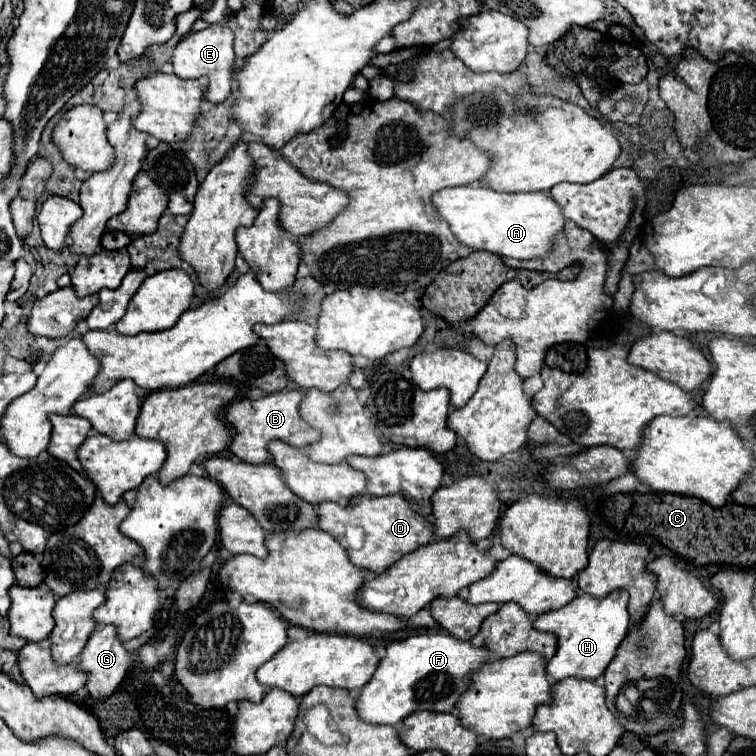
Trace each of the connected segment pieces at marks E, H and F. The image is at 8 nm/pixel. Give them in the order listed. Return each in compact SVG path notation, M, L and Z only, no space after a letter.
M209 24L201 32L191 32L173 48L173 68L179 78L199 78L199 76L209 78L205 96L209 102L223 102L229 96L233 80L233 62L235 62L233 32L225 24Z
M613 590L605 598L581 594L567 606L537 616L533 626L537 630L547 630L557 636L557 652L547 664L547 674L553 676L555 680L563 680L567 676L595 680L597 676L601 676L607 664L615 658L617 646L627 634L629 628L627 600L629 594L625 590Z
M415 634L387 646L387 656L379 662L375 676L357 696L359 718L375 724L397 724L415 710L453 712L459 698L471 686L471 676L489 658L485 646L473 646L451 634Z

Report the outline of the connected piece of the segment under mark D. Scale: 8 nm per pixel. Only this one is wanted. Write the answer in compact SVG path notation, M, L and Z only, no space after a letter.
M361 494L351 500L349 506L339 506L335 502L321 502L319 504L319 528L335 536L347 552L353 564L367 568L375 574L385 572L391 568L399 558L409 554L411 550L429 544L435 536L433 522L419 516L411 504L399 496L369 496Z

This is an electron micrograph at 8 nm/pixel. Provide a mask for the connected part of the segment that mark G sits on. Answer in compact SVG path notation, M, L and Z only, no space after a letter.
M99 626L89 644L81 652L79 668L87 672L87 690L93 698L111 696L121 680L125 678L127 670L131 668L133 660L123 642L117 636L115 626Z

